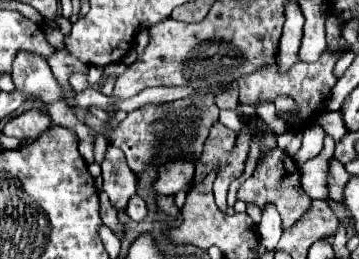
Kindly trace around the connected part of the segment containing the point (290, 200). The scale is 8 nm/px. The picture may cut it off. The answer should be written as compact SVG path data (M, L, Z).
M275 148L271 150L263 162L257 166L257 170L253 172L251 178L247 178L237 192L237 198L243 202L251 202L257 204L259 208L265 208L265 204L275 204L277 212L281 216L281 226L283 230L291 228L309 208L311 208L311 198L305 194L305 190L301 188L301 172L295 166L293 158L289 154L285 154L283 150Z

